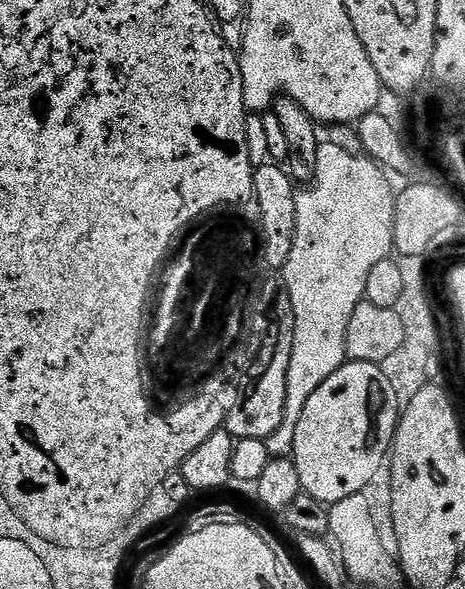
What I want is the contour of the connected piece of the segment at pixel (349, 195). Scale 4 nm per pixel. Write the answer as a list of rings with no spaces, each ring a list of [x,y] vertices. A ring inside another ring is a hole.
[[[319,144],[314,177],[303,188],[306,190],[298,193],[292,255],[288,255],[288,263],[284,270],[286,276],[284,293],[292,299],[294,338],[292,355],[288,359],[288,391],[284,399],[284,420],[282,425],[276,427],[276,431],[272,431],[272,435],[268,435],[265,439],[268,453],[272,457],[293,454],[296,423],[300,423],[300,415],[308,399],[312,399],[312,395],[319,389],[320,383],[328,379],[328,375],[336,375],[336,371],[340,371],[340,367],[348,360],[346,356],[348,319],[352,319],[352,311],[356,311],[356,307],[366,296],[368,274],[372,272],[372,267],[376,267],[376,263],[387,260],[395,252],[396,193],[395,190],[390,190],[391,178],[378,162],[371,161],[369,156],[361,152],[358,153],[349,153],[342,145]]]

